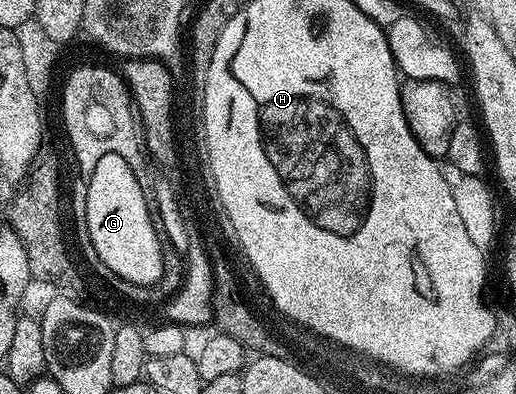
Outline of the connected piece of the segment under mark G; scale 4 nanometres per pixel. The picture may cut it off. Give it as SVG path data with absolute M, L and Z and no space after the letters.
M113 153L97 157L86 182L85 219L98 258L132 287L155 286L164 273L164 251L150 223L146 190L138 183L130 163Z

